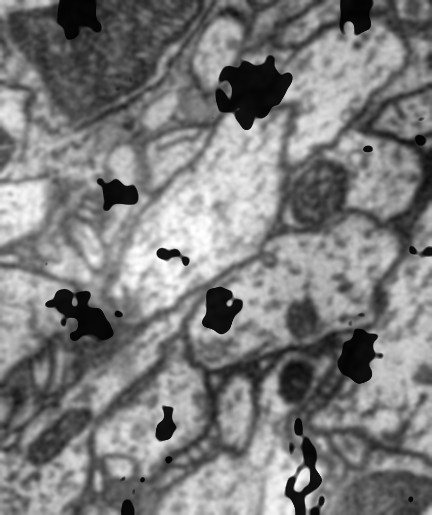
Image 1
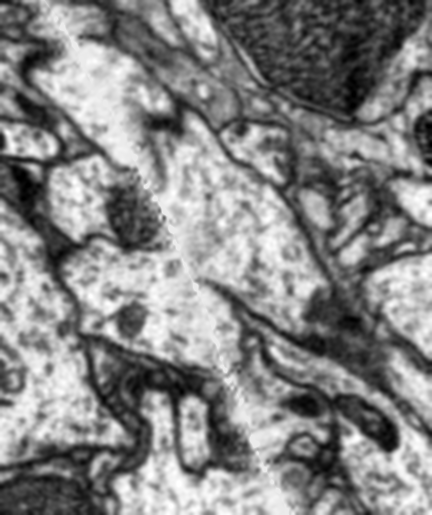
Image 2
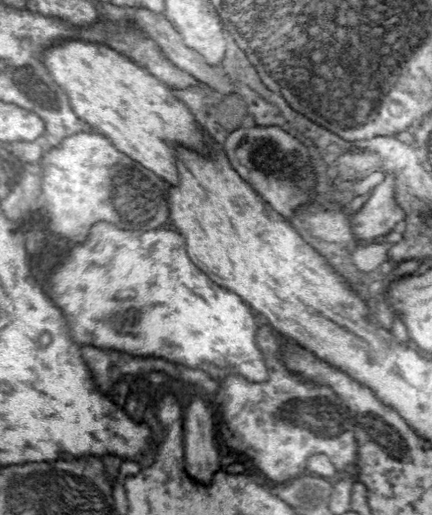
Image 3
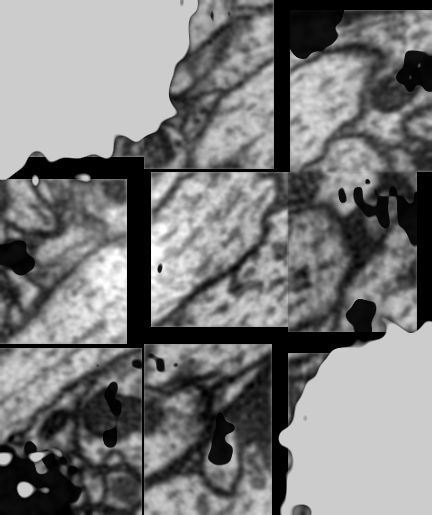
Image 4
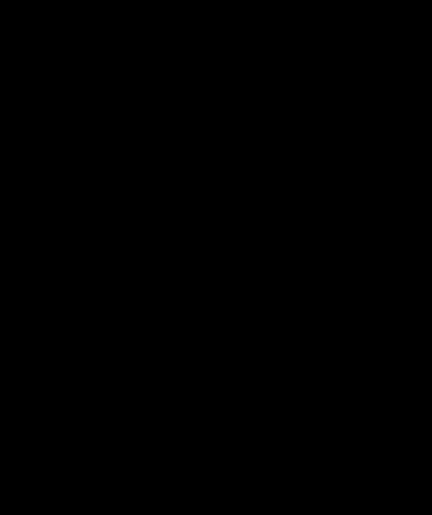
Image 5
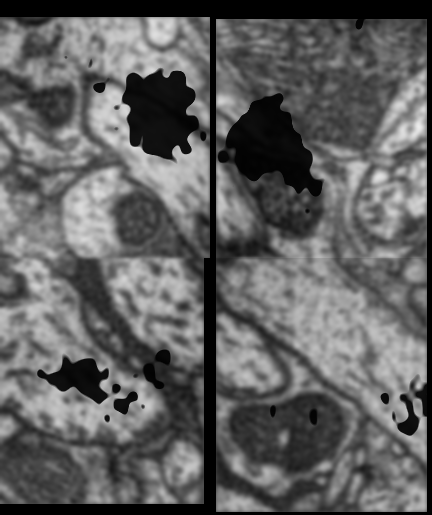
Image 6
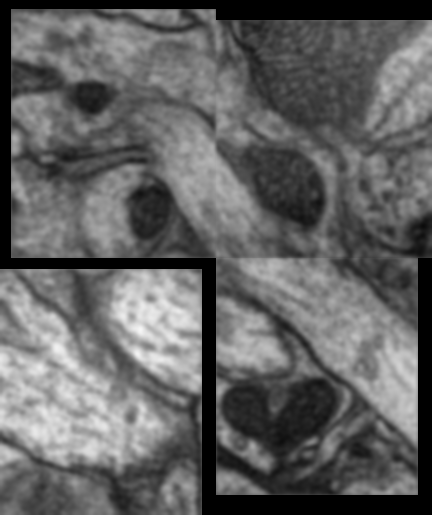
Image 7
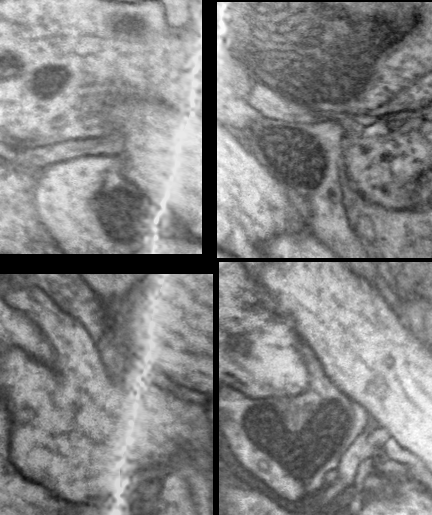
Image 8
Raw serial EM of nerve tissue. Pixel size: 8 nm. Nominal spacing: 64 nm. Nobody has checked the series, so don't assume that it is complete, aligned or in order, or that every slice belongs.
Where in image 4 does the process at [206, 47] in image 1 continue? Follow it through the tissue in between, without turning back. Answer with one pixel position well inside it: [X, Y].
[209, 5]

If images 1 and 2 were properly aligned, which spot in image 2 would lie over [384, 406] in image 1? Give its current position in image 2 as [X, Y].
[49, 412]

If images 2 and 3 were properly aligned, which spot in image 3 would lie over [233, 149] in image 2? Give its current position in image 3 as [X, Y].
[235, 157]

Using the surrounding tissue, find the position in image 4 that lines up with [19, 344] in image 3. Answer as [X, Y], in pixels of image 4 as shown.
[391, 309]

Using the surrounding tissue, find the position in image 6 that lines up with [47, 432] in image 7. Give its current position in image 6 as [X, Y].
[53, 402]

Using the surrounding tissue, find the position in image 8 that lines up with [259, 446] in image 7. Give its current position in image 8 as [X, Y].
[283, 469]

